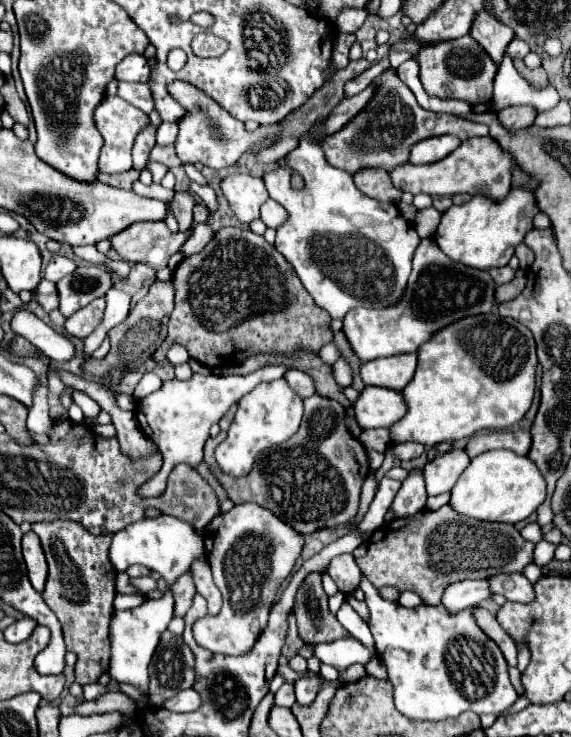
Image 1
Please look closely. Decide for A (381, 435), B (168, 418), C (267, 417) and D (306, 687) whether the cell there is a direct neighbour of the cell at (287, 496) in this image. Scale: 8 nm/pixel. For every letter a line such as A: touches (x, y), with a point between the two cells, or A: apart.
A: touches (362, 443)
B: touches (203, 448)
C: touches (260, 453)
D: apart

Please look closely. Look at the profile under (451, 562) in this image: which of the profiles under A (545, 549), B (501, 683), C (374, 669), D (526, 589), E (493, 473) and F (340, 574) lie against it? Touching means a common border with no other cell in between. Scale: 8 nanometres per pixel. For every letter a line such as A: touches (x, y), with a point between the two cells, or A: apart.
A: touches (532, 553)
B: touches (370, 581)
C: apart
D: touches (505, 573)
E: touches (477, 518)
F: touches (358, 567)

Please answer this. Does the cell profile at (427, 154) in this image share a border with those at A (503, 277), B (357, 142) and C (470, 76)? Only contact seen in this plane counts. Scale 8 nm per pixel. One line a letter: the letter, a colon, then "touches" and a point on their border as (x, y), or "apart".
A: apart
B: touches (431, 137)
C: apart

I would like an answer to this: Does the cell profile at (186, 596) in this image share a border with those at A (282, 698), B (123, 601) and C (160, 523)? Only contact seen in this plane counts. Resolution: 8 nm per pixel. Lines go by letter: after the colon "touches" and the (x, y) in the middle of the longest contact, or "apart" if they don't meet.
A: apart
B: apart
C: touches (178, 577)

